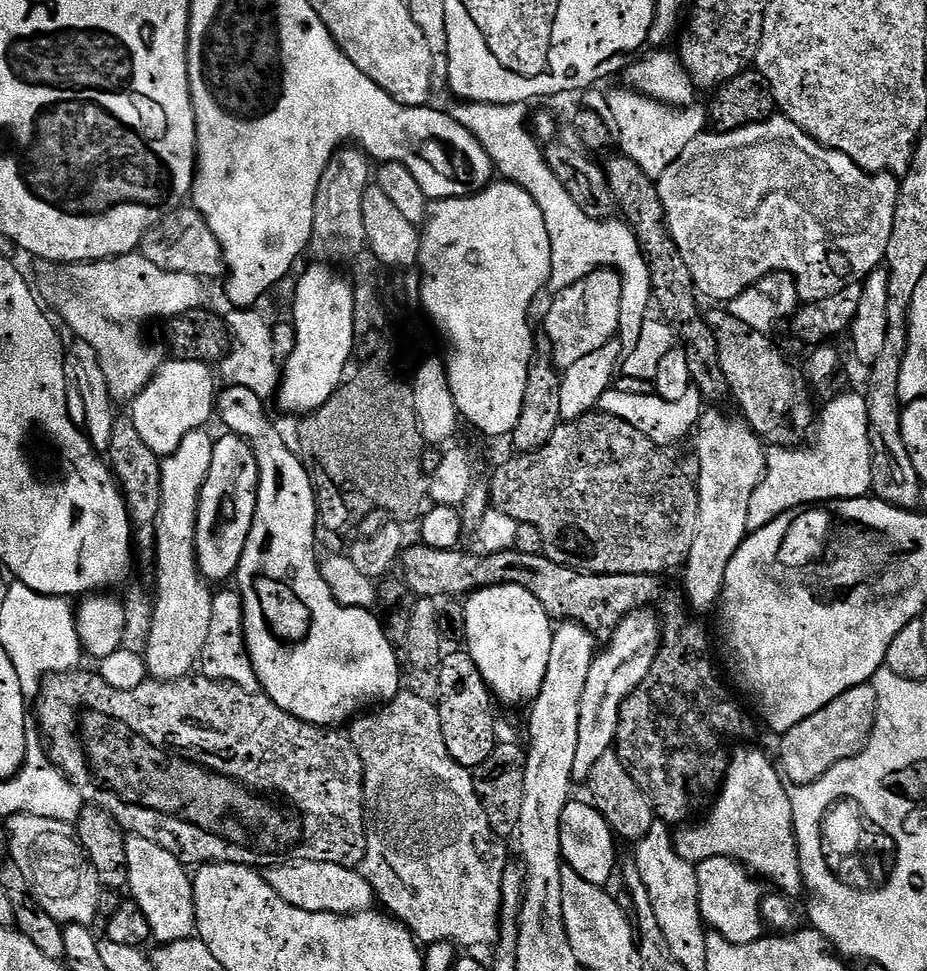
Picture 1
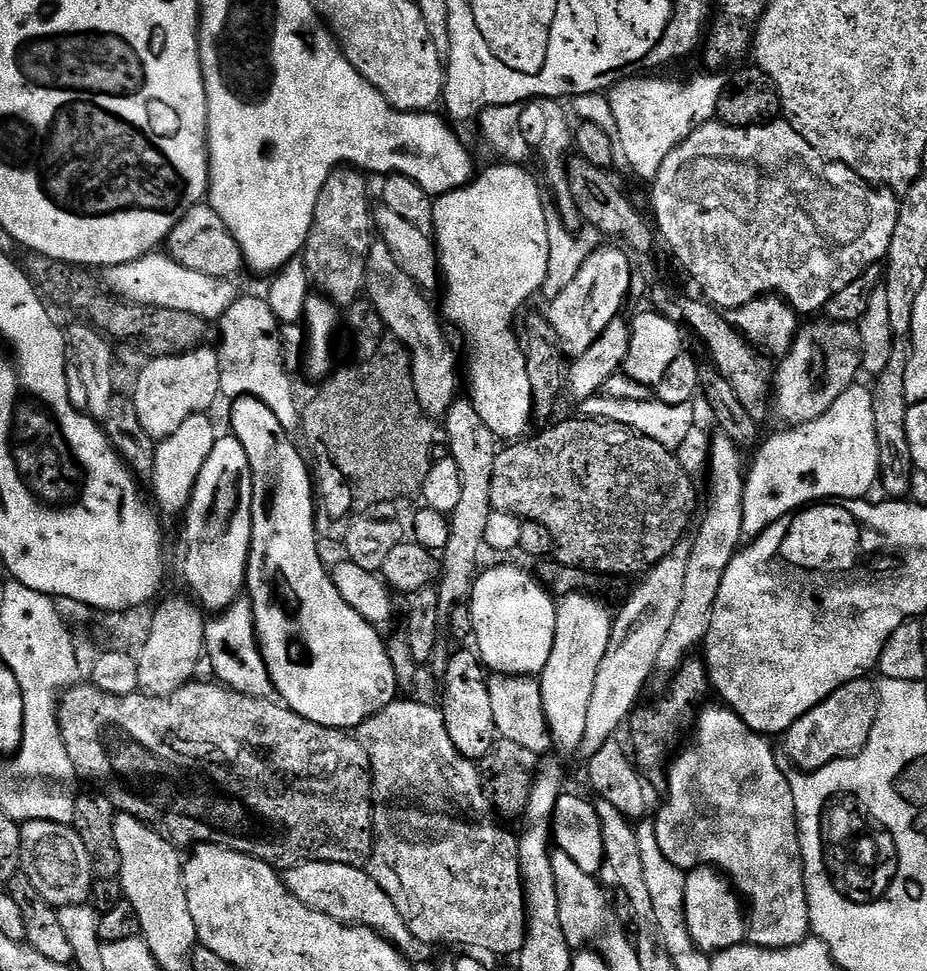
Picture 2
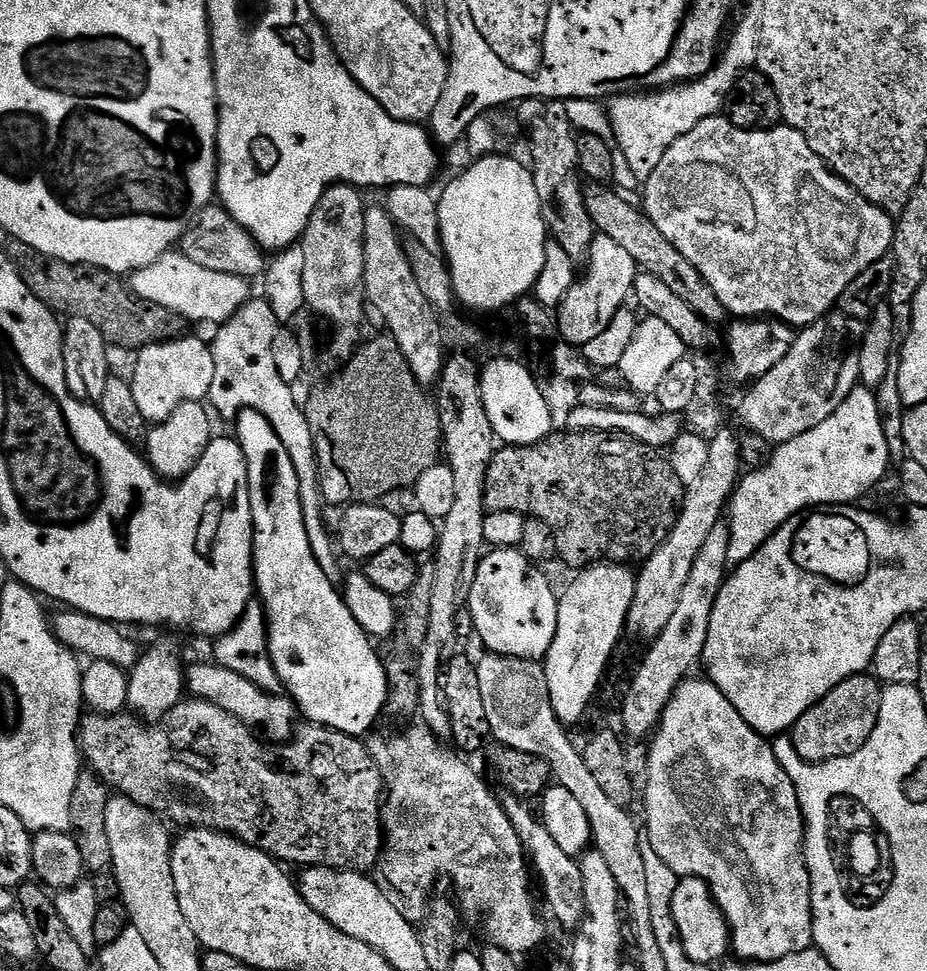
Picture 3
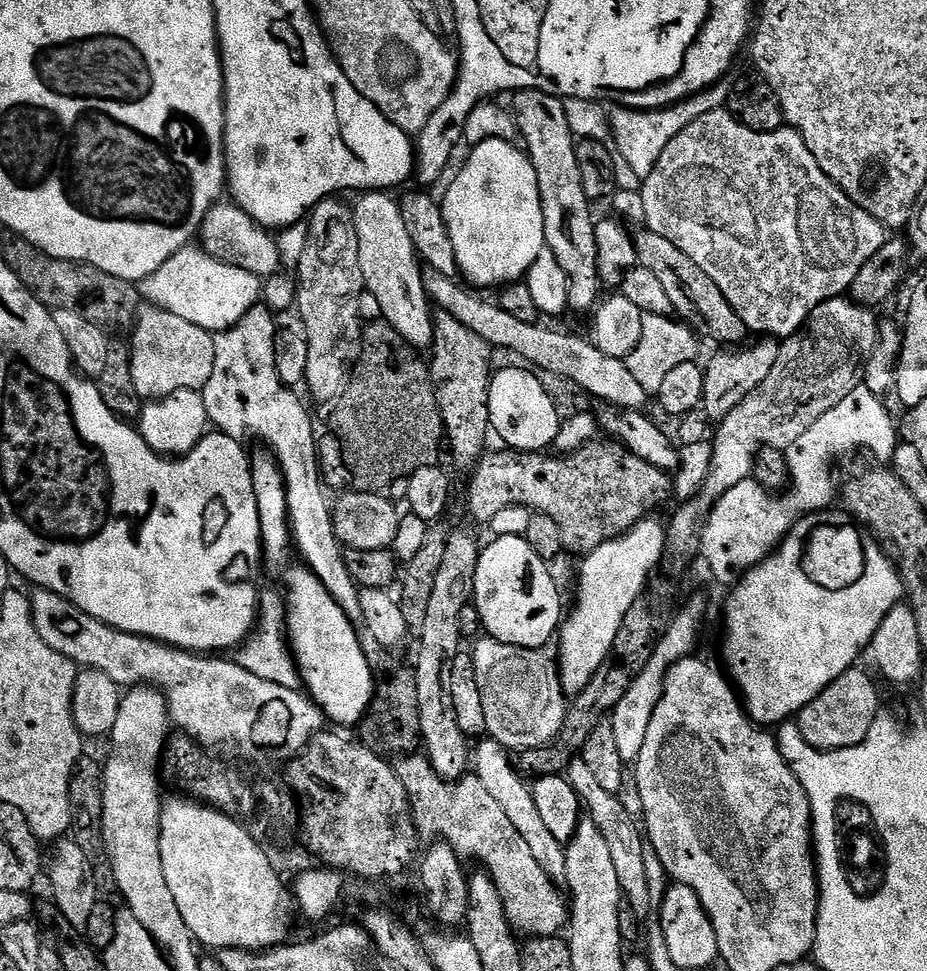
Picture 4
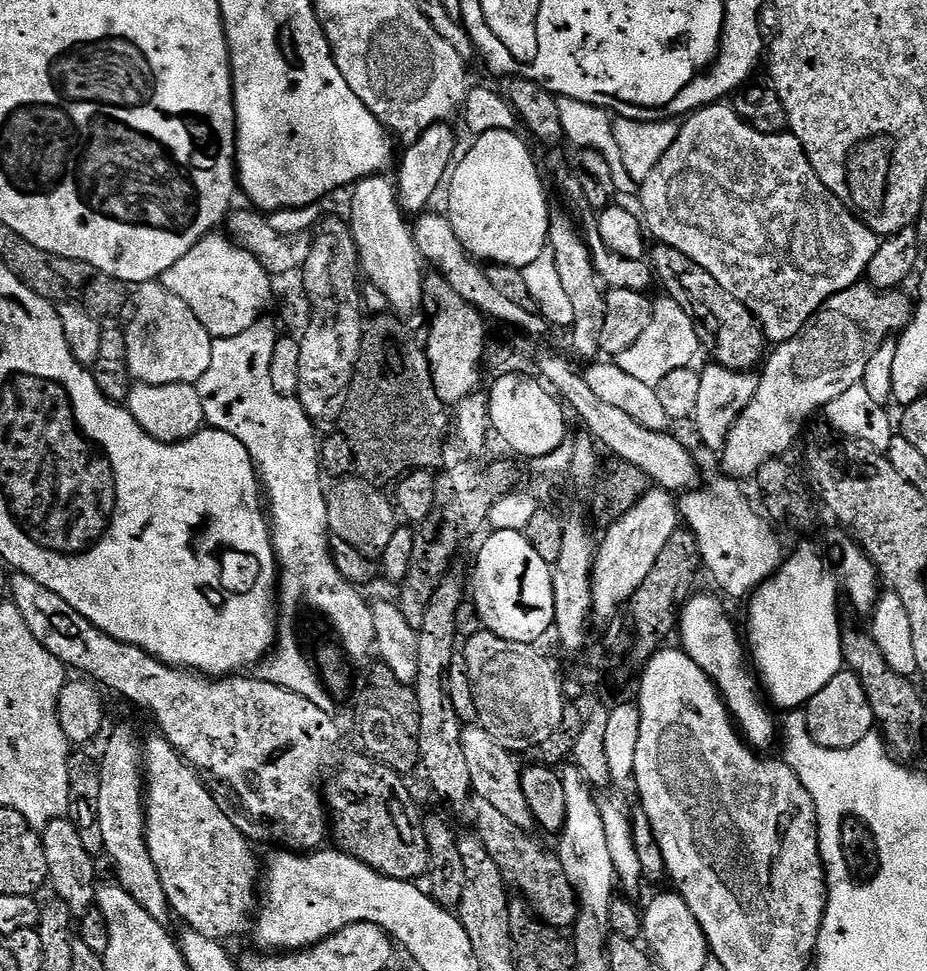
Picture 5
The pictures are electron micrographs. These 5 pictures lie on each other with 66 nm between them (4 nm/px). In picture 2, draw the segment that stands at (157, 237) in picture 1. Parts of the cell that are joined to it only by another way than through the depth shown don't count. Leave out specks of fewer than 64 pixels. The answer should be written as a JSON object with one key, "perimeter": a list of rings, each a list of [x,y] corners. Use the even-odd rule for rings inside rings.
{"perimeter":[[[196,204],[170,230],[166,241],[166,255],[174,262],[186,266],[186,270],[198,270],[215,280],[231,281],[240,271],[245,271],[244,255],[226,222],[218,218],[211,204]]]}

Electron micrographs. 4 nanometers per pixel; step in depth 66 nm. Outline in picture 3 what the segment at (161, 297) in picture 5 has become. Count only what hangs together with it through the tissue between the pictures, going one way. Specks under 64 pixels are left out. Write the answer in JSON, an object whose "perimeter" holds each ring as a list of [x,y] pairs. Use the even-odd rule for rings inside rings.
{"perimeter":[[[181,335],[175,340],[164,340],[160,344],[147,344],[135,353],[136,365],[132,368],[130,383],[138,410],[152,424],[161,424],[178,406],[186,402],[204,402],[214,382],[214,358],[209,341],[196,336]]]}

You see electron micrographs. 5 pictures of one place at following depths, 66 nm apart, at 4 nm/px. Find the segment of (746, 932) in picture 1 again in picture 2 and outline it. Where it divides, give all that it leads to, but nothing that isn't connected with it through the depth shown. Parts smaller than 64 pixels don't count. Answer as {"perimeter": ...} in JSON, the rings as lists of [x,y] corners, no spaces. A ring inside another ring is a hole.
{"perimeter":[[[694,868],[686,875],[686,926],[697,948],[715,954],[746,940],[746,908],[723,872],[714,868]]]}

